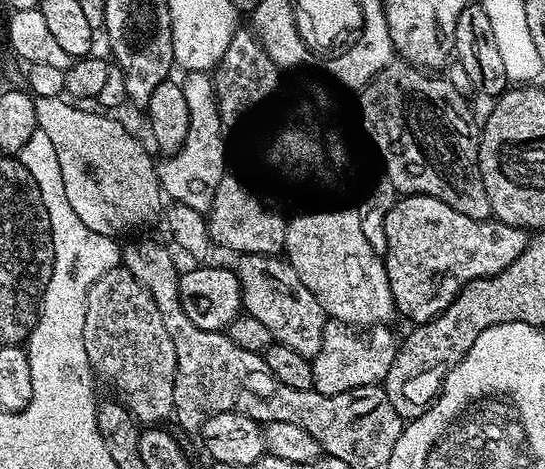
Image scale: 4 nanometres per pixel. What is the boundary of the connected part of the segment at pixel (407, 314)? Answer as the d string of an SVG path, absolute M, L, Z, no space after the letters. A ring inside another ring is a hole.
M404 195L396 199L393 210L389 210L385 218L385 238L387 277L395 299L396 313L416 325L437 318L437 314L444 312L469 282L501 274L501 270L510 266L527 249L529 232L528 229L514 228L494 218L474 220L466 217L437 197Z

